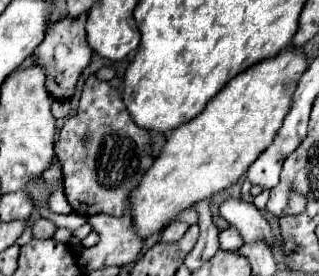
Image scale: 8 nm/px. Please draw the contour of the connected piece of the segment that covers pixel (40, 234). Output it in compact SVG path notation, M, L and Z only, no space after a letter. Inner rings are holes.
M40 218L40 220L32 226L32 230L34 230L34 238L52 238L56 226L54 226L52 222L48 222L46 218Z

